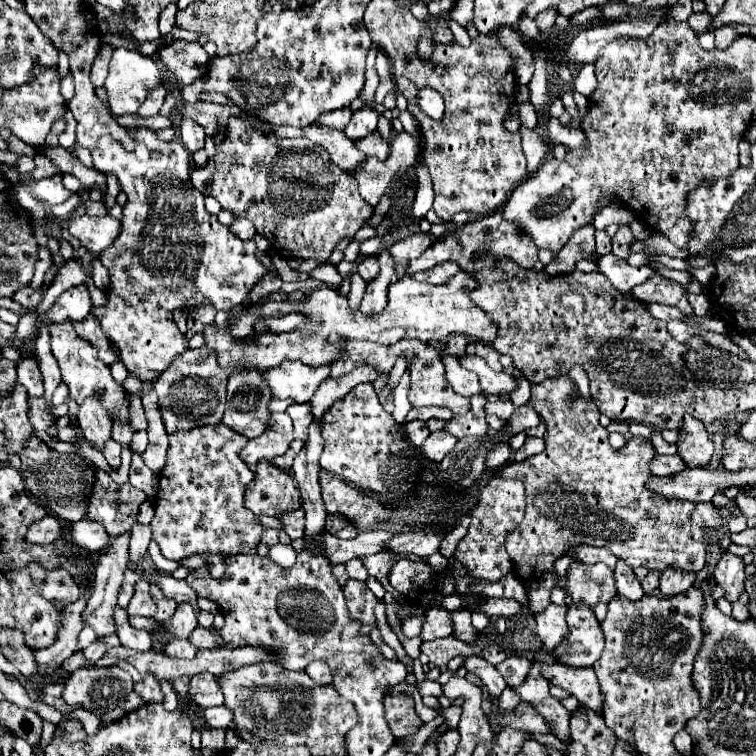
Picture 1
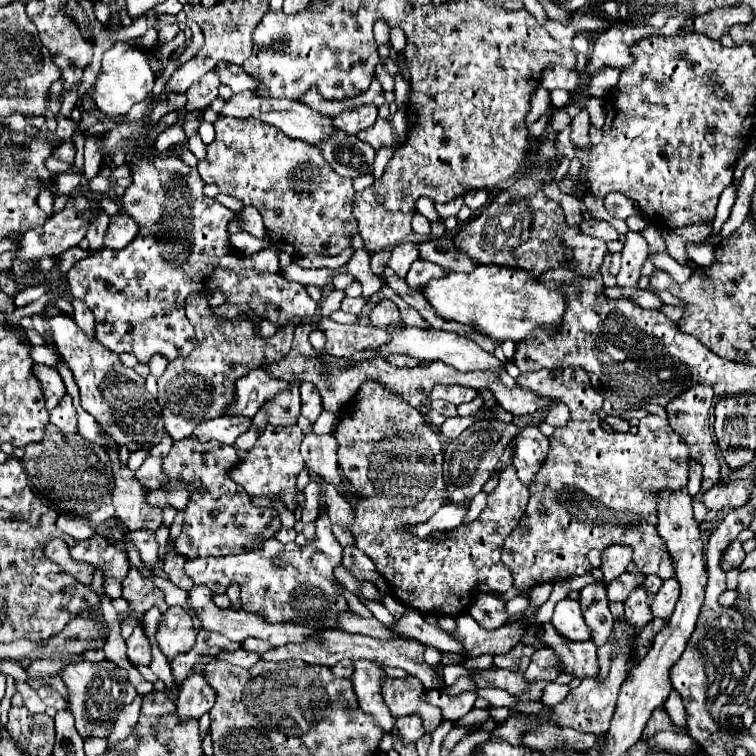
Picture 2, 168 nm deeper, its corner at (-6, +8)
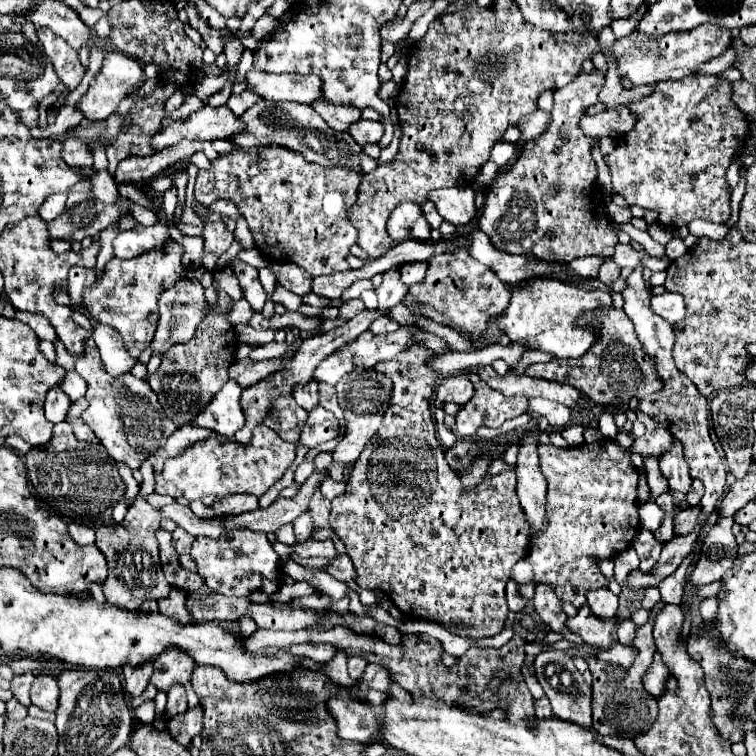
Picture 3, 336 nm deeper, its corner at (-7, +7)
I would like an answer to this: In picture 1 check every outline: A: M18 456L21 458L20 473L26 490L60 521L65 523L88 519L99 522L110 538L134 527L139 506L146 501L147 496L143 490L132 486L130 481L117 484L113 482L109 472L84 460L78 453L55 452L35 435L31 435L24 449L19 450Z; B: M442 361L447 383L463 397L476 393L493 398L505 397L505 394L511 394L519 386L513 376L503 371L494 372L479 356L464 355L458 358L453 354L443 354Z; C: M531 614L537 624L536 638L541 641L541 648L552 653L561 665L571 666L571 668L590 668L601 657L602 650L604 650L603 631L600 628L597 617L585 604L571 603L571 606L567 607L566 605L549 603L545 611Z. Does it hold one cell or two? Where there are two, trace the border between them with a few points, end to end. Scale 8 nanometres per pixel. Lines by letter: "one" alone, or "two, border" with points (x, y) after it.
A: two, border (88, 462), (88, 467), (93, 474), (93, 482), (84, 518)
B: two, border (459, 358), (460, 363), (477, 376), (482, 392)
C: two, border (568, 607), (565, 615), (566, 631), (552, 652)

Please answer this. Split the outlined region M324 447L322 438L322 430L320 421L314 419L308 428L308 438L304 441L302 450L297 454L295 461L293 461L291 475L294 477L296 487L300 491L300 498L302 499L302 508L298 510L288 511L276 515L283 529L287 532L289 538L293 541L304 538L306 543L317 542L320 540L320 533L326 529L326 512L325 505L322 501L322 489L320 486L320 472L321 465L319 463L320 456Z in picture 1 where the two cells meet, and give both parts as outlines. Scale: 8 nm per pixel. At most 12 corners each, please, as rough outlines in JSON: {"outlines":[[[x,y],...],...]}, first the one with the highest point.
{"outlines":[[[320,421],[293,461],[291,475],[300,491],[306,543],[326,529],[320,486],[324,447]],[[304,510],[276,515],[293,541],[306,535]]]}

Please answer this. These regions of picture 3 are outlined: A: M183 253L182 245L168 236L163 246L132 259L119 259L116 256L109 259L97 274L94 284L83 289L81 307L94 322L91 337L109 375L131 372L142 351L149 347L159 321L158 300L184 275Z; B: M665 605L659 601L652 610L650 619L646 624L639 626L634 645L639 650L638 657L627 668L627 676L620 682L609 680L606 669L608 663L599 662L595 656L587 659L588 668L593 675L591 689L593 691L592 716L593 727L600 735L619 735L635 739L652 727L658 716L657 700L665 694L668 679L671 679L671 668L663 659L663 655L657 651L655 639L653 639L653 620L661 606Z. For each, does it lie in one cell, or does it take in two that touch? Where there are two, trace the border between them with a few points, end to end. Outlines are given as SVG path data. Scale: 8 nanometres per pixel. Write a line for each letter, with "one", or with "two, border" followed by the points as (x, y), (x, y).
A: two, border (94, 324), (103, 323), (111, 326), (121, 338), (126, 350), (136, 359)
B: two, border (656, 649), (640, 680), (641, 685), (656, 700)

